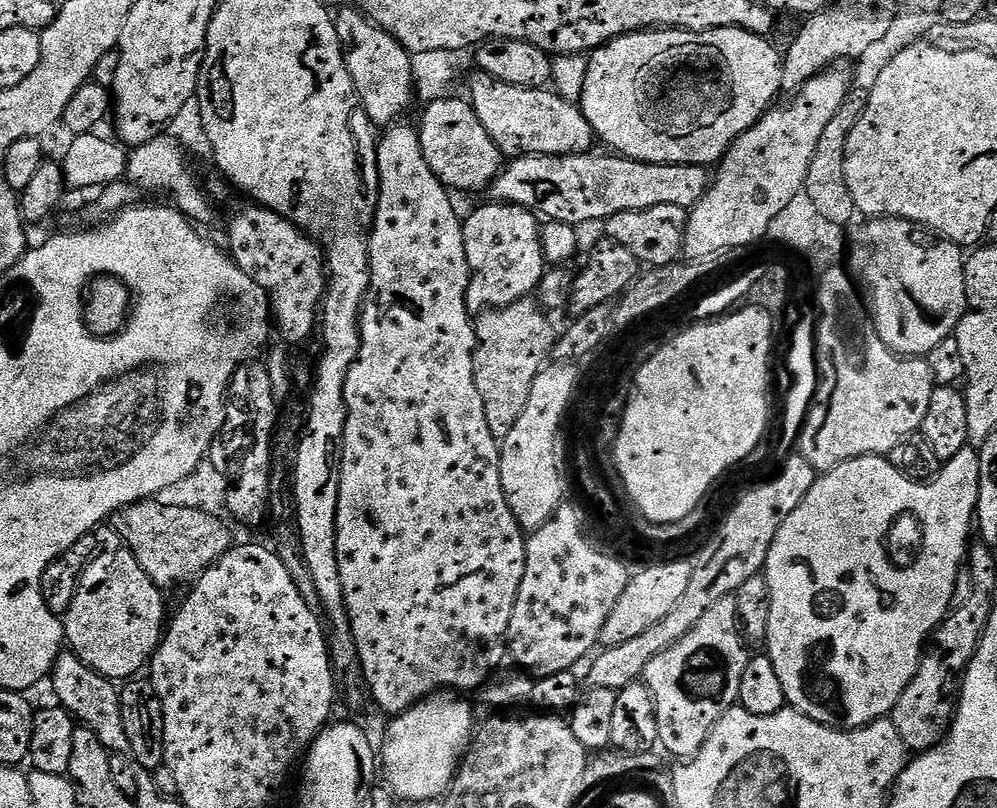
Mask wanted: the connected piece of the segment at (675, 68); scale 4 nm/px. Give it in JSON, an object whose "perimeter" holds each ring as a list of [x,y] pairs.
{"perimeter":[[[661,28],[659,30],[645,30],[631,32],[619,36],[608,44],[596,49],[587,57],[588,69],[584,75],[582,94],[578,107],[584,117],[590,122],[595,139],[604,144],[664,144],[668,152],[716,152],[723,154],[728,147],[742,135],[750,130],[764,117],[764,113],[773,107],[776,95],[782,92],[782,52],[771,44],[771,39],[747,32],[741,28],[715,28],[705,32],[685,32],[683,28]]]}

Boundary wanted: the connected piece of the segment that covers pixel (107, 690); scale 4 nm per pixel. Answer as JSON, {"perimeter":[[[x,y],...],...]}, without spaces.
{"perimeter":[[[70,650],[61,651],[54,662],[51,680],[52,692],[56,695],[55,703],[66,709],[73,720],[91,730],[109,754],[130,753],[130,742],[126,742],[126,726],[122,726],[120,693],[113,681],[90,670],[90,666],[86,666],[86,662],[82,662],[82,658],[78,658]]]}

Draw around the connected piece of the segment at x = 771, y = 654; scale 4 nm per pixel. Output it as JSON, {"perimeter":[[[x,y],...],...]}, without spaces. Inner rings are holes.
{"perimeter":[[[969,446],[958,450],[954,454],[951,462],[945,463],[935,480],[927,482],[922,480],[911,480],[906,478],[887,458],[883,456],[859,456],[853,460],[848,460],[845,464],[839,464],[834,470],[823,473],[814,482],[814,486],[802,498],[802,502],[782,522],[778,534],[768,551],[768,563],[766,565],[766,575],[770,586],[770,622],[768,623],[768,634],[766,637],[766,654],[774,662],[774,670],[778,670],[778,679],[782,681],[782,690],[787,707],[796,708],[802,714],[814,718],[814,722],[824,724],[824,708],[820,704],[812,704],[812,700],[804,700],[800,696],[800,680],[796,680],[796,672],[800,672],[800,655],[811,653],[815,644],[828,644],[832,652],[832,672],[836,672],[836,680],[840,680],[840,688],[844,688],[844,700],[848,700],[848,729],[861,728],[875,720],[883,720],[892,711],[892,707],[902,698],[902,690],[910,686],[910,682],[916,677],[916,671],[920,665],[920,657],[926,651],[926,645],[930,637],[945,616],[948,615],[953,607],[952,595],[956,592],[956,575],[961,575],[962,569],[966,564],[966,557],[970,547],[968,535],[974,532],[974,517],[976,514],[976,503],[978,502],[978,470],[980,469],[980,453],[975,447]],[[911,510],[919,515],[918,522],[921,524],[926,534],[926,542],[922,545],[922,550],[915,553],[913,562],[909,568],[895,568],[892,565],[893,557],[882,550],[882,540],[889,531],[889,523],[892,517],[900,512]]]}

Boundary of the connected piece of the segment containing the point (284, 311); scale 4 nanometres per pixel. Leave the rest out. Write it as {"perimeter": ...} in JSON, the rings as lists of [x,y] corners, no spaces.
{"perimeter":[[[248,207],[252,208],[242,209],[228,224],[229,246],[227,247],[230,249],[230,255],[236,261],[236,265],[252,279],[253,284],[266,297],[278,336],[288,344],[302,343],[303,345],[313,339],[318,328],[318,309],[321,307],[326,291],[324,253],[316,241],[304,235],[289,220],[274,214],[269,208]]]}

